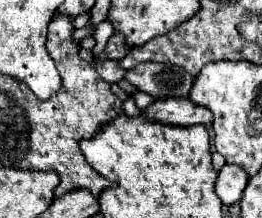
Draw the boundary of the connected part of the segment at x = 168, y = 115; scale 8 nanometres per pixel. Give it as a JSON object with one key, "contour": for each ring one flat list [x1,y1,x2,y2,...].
{"contour":[[188,98,156,100,142,114,146,120,166,126,194,126,194,124,208,126,212,122,212,112,204,106,196,106]]}

